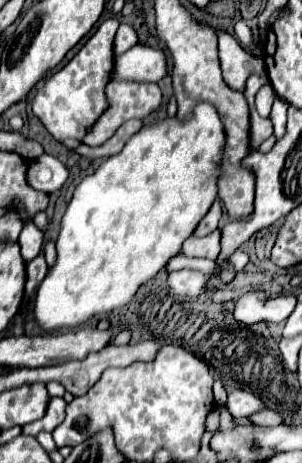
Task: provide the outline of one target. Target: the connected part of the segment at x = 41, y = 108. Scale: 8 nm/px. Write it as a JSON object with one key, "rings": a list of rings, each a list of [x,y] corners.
{"rings":[[[117,18],[105,20],[97,32],[83,44],[83,48],[67,62],[59,72],[51,74],[45,80],[45,86],[41,86],[31,102],[33,114],[43,122],[47,132],[55,140],[63,138],[75,138],[75,140],[65,140],[63,144],[76,149],[81,145],[81,140],[97,122],[97,118],[107,110],[107,96],[105,96],[105,86],[109,84],[109,74],[113,70],[113,38],[119,28]]]}

